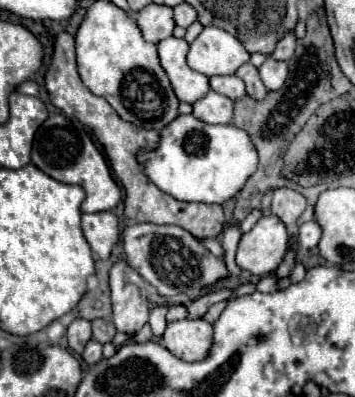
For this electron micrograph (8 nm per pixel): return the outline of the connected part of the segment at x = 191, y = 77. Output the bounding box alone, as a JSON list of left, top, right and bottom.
[157,37,211,103]

